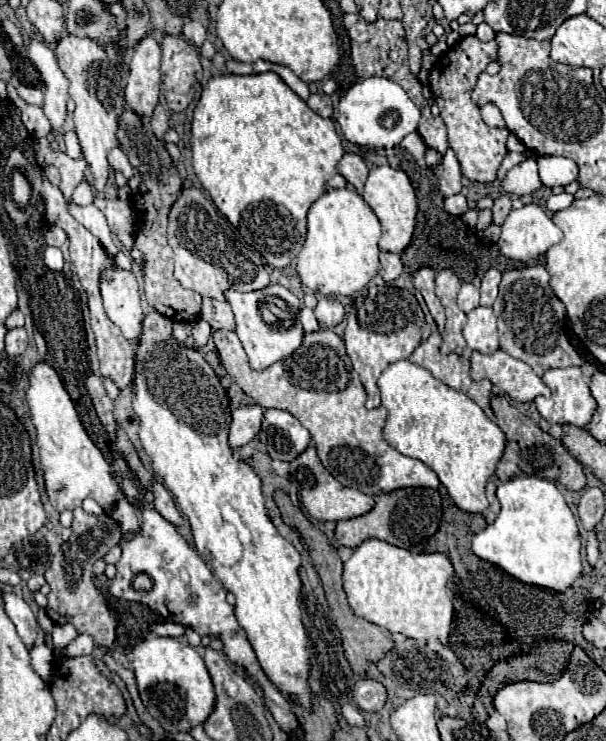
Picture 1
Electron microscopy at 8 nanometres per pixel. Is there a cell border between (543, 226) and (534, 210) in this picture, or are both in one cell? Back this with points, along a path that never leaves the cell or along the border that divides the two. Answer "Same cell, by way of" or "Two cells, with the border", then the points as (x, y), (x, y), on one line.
Same cell, by way of (539, 218)

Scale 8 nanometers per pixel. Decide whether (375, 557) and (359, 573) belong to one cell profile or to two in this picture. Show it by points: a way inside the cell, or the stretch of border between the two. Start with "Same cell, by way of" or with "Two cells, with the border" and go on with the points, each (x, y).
Same cell, by way of (368, 567)

